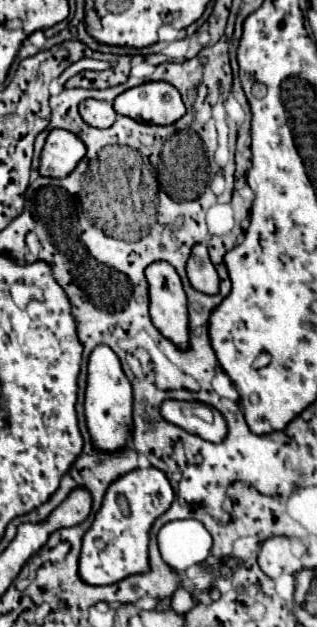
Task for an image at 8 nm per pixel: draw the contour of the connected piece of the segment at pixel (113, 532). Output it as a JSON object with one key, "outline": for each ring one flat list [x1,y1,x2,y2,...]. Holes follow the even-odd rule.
{"outline":[[135,468,109,484,103,506,95,516,93,526,83,536,83,548,79,556,79,578,93,586,115,584,125,576,147,572,147,544,149,544,149,528,151,524,171,506,175,492,167,480,167,476,159,468],[125,496,129,504,129,516,125,516,117,504,117,498]]}

